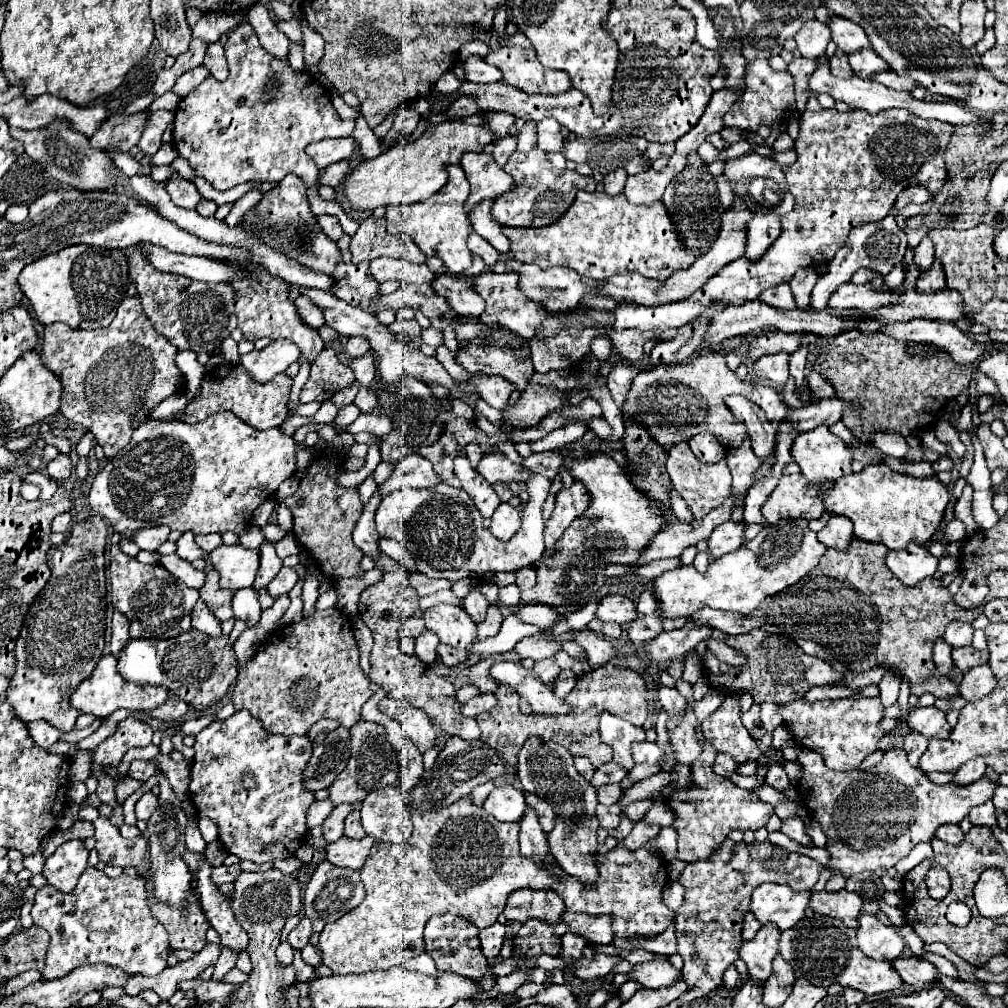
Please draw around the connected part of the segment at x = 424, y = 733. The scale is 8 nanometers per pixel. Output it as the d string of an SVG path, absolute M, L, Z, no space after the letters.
M385 697L379 701L379 711L389 715L391 719L399 719L399 723L403 725L403 729L407 731L407 735L411 737L411 741L417 745L417 749L421 753L429 751L435 747L435 739L437 739L437 729L433 727L431 719L427 717L427 713L423 709L411 707L405 701L397 701L391 697Z

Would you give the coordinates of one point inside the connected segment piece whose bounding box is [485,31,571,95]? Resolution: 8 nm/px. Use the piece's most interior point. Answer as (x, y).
(515, 57)

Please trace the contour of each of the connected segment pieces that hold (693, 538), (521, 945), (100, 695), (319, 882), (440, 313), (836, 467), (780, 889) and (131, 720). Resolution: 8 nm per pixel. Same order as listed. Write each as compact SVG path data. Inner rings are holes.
M727 497L719 507L715 507L705 519L699 521L685 521L685 523L673 523L667 529L663 529L643 551L639 565L645 565L649 561L665 559L665 557L679 557L683 549L697 545L699 541L707 541L713 533L713 529L725 521L731 519L735 507L739 507L741 501L735 497Z
M529 919L513 939L513 957L539 957L543 953L557 957L561 953L561 937L553 933L553 925L541 919Z
M105 655L99 661L99 667L95 667L93 675L85 679L75 693L71 695L71 705L75 709L81 709L83 713L91 713L95 717L109 717L117 709L133 709L133 711L151 711L161 707L169 697L169 691L165 687L153 687L153 685L135 685L127 683L117 673L117 659L113 655Z
M321 861L319 867L315 869L311 881L307 883L305 895L303 895L303 905L305 905L305 915L313 923L313 931L321 933L323 927L331 921L337 921L351 909L355 909L361 901L365 899L365 889L359 879L357 871L347 871L343 867L335 867L329 861Z
M405 285L393 295L383 295L381 299L377 299L377 305L371 305L371 307L375 313L379 313L385 307L399 309L403 305L411 309L419 309L431 321L431 325L439 331L443 331L447 323L457 315L449 307L449 301L445 297L439 297L431 285Z
M825 425L799 435L791 445L791 455L811 481L839 479L851 473L849 447Z
M763 883L753 891L751 913L759 919L759 923L775 923L781 931L785 931L805 917L809 899L809 891L793 891L789 885Z
M127 717L117 725L117 731L93 749L91 763L119 765L131 747L145 747L151 743L153 729L135 717Z

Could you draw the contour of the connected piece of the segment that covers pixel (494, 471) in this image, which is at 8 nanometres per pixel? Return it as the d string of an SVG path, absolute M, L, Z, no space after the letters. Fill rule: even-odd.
M489 451L483 453L481 461L477 463L477 473L487 479L489 483L497 483L497 481L515 481L515 483L523 483L527 479L527 473L523 471L521 465L509 461L503 453L499 451Z

